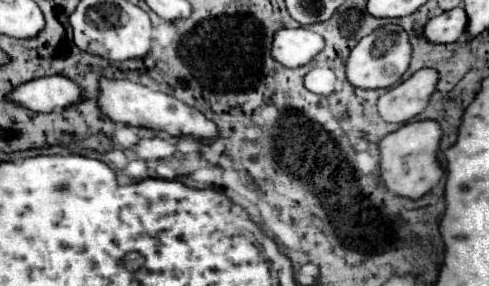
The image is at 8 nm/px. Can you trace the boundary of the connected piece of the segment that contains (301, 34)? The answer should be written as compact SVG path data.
M304 27L280 29L272 37L272 59L284 67L302 67L324 47L324 39Z

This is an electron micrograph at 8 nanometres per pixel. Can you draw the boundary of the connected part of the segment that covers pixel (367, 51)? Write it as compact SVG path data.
M384 25L366 35L350 53L346 61L346 77L354 89L386 89L400 83L410 63L410 43L408 35L400 25Z

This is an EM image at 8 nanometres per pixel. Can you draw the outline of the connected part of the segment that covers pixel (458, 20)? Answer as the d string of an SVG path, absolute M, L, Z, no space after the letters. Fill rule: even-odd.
M456 7L452 11L430 17L424 25L424 37L430 43L454 43L464 35L466 29L466 13Z

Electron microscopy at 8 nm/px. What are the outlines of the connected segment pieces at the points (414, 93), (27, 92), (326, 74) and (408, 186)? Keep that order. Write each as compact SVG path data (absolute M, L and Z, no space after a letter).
M420 69L410 79L388 89L378 99L378 113L388 123L406 123L422 113L436 87L438 75L432 69Z
M50 75L16 87L8 97L32 111L48 113L56 107L78 103L80 87L62 75Z
M312 69L304 77L304 87L318 95L330 95L332 91L336 91L338 81L332 69Z
M414 121L402 125L398 131L386 135L380 141L380 177L388 191L408 197L420 199L442 179L442 169L436 161L436 151L440 143L440 127L436 121Z

